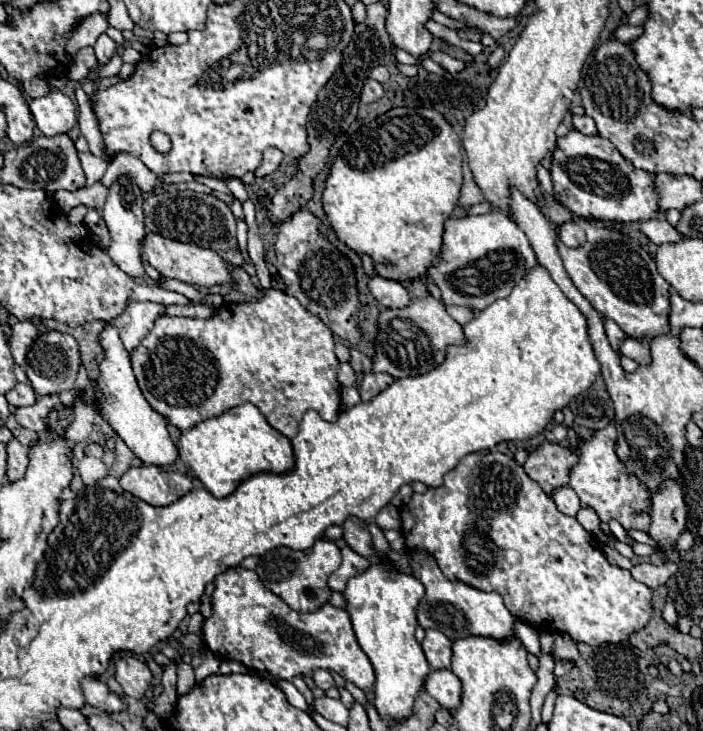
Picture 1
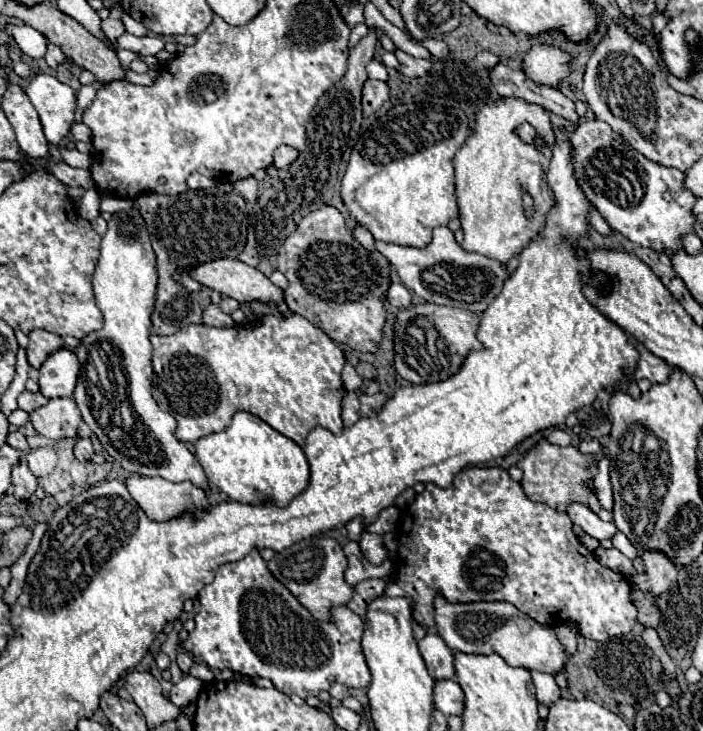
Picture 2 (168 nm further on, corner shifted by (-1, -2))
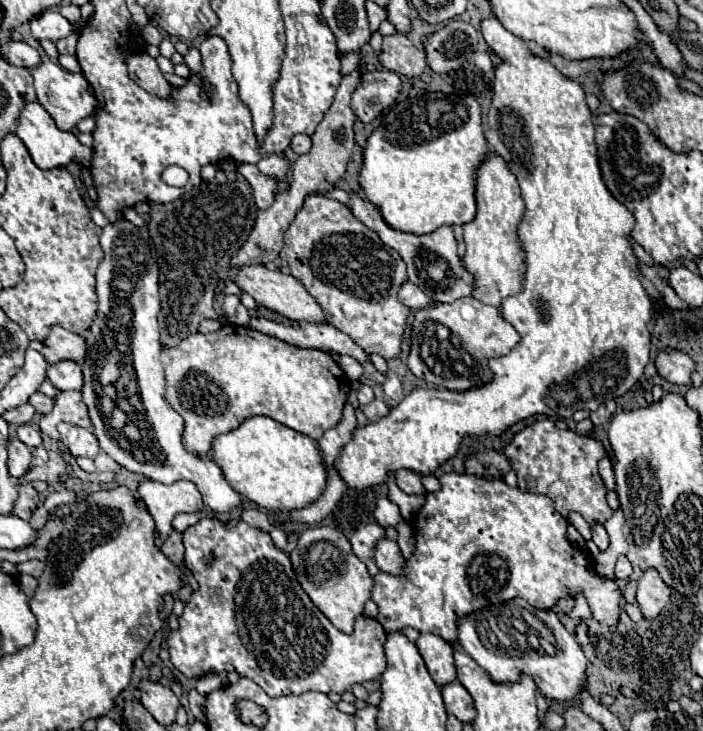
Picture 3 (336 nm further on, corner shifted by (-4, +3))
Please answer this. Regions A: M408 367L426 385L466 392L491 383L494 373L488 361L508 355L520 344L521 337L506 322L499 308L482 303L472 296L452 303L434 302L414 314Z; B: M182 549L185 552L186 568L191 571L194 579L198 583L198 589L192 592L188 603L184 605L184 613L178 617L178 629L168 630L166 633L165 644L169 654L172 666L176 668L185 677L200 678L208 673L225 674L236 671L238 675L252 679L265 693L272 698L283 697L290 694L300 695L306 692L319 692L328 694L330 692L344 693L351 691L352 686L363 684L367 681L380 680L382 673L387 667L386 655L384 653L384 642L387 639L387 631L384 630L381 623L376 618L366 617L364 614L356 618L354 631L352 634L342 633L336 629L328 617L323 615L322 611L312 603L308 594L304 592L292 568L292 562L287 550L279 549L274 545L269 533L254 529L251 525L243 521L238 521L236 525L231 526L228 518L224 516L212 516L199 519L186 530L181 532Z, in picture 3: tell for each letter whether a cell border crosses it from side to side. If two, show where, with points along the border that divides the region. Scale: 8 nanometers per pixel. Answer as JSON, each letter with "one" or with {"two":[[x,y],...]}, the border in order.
{"A":"one","B":"one"}

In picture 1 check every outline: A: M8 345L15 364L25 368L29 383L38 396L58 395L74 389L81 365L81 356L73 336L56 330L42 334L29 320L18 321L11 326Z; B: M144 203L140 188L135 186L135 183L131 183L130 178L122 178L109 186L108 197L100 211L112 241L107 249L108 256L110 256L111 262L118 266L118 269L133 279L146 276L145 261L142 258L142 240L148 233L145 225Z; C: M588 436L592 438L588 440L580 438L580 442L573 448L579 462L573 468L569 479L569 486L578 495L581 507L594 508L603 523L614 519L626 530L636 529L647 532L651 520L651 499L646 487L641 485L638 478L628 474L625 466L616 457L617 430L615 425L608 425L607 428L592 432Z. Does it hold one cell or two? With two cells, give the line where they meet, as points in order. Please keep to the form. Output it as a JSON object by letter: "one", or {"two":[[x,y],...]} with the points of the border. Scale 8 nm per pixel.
{"A":{"two":[[41,333],[29,348],[24,367]]},"B":"one","C":"one"}

